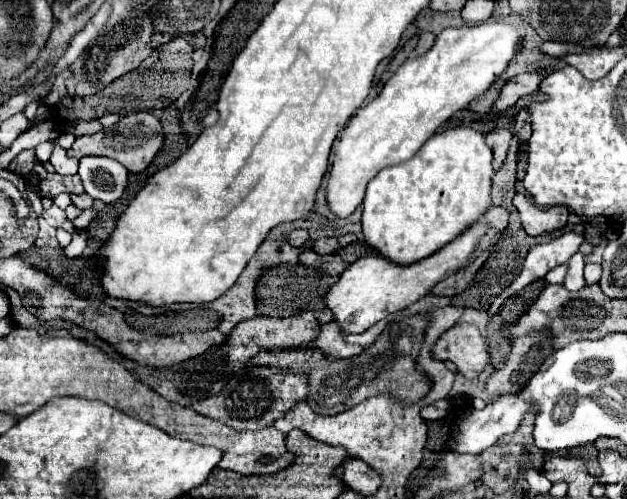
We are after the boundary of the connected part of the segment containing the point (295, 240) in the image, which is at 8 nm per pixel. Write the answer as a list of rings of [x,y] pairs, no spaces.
[[[295,230],[295,232],[291,232],[291,236],[289,236],[289,244],[295,246],[295,248],[303,248],[309,238],[311,238],[311,236],[309,236],[309,230]]]

